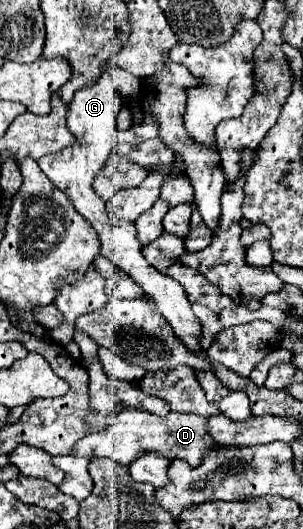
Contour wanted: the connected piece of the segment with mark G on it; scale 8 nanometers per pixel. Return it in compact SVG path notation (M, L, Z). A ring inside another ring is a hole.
M108 61L100 79L88 87L82 87L74 93L72 103L68 105L68 129L70 133L76 137L76 145L66 147L58 153L48 153L46 157L42 157L38 161L40 169L48 175L48 179L56 185L56 189L60 189L62 193L66 193L66 197L70 197L74 209L92 225L92 229L98 233L98 239L102 243L100 253L110 259L116 267L120 267L124 273L128 273L140 287L142 291L156 303L158 311L166 317L166 321L170 323L174 335L186 345L190 347L190 353L198 355L198 357L206 357L202 353L202 347L198 347L198 341L202 341L202 325L198 321L198 317L194 315L190 301L184 293L184 287L174 281L172 277L160 273L158 269L154 269L142 255L140 243L136 239L136 229L134 223L130 221L122 221L122 219L110 219L108 211L106 211L106 203L94 193L92 189L92 181L94 177L102 171L102 165L106 165L108 157L114 153L118 137L116 137L116 115L122 107L122 99L120 93L114 85L114 61Z

